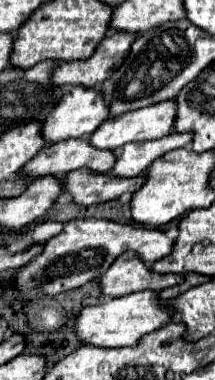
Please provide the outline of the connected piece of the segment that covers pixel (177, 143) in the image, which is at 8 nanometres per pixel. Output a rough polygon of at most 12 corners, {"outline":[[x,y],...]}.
{"outline":[[172,132],[164,140],[126,144],[116,152],[114,178],[142,176],[148,166],[192,134]]}

